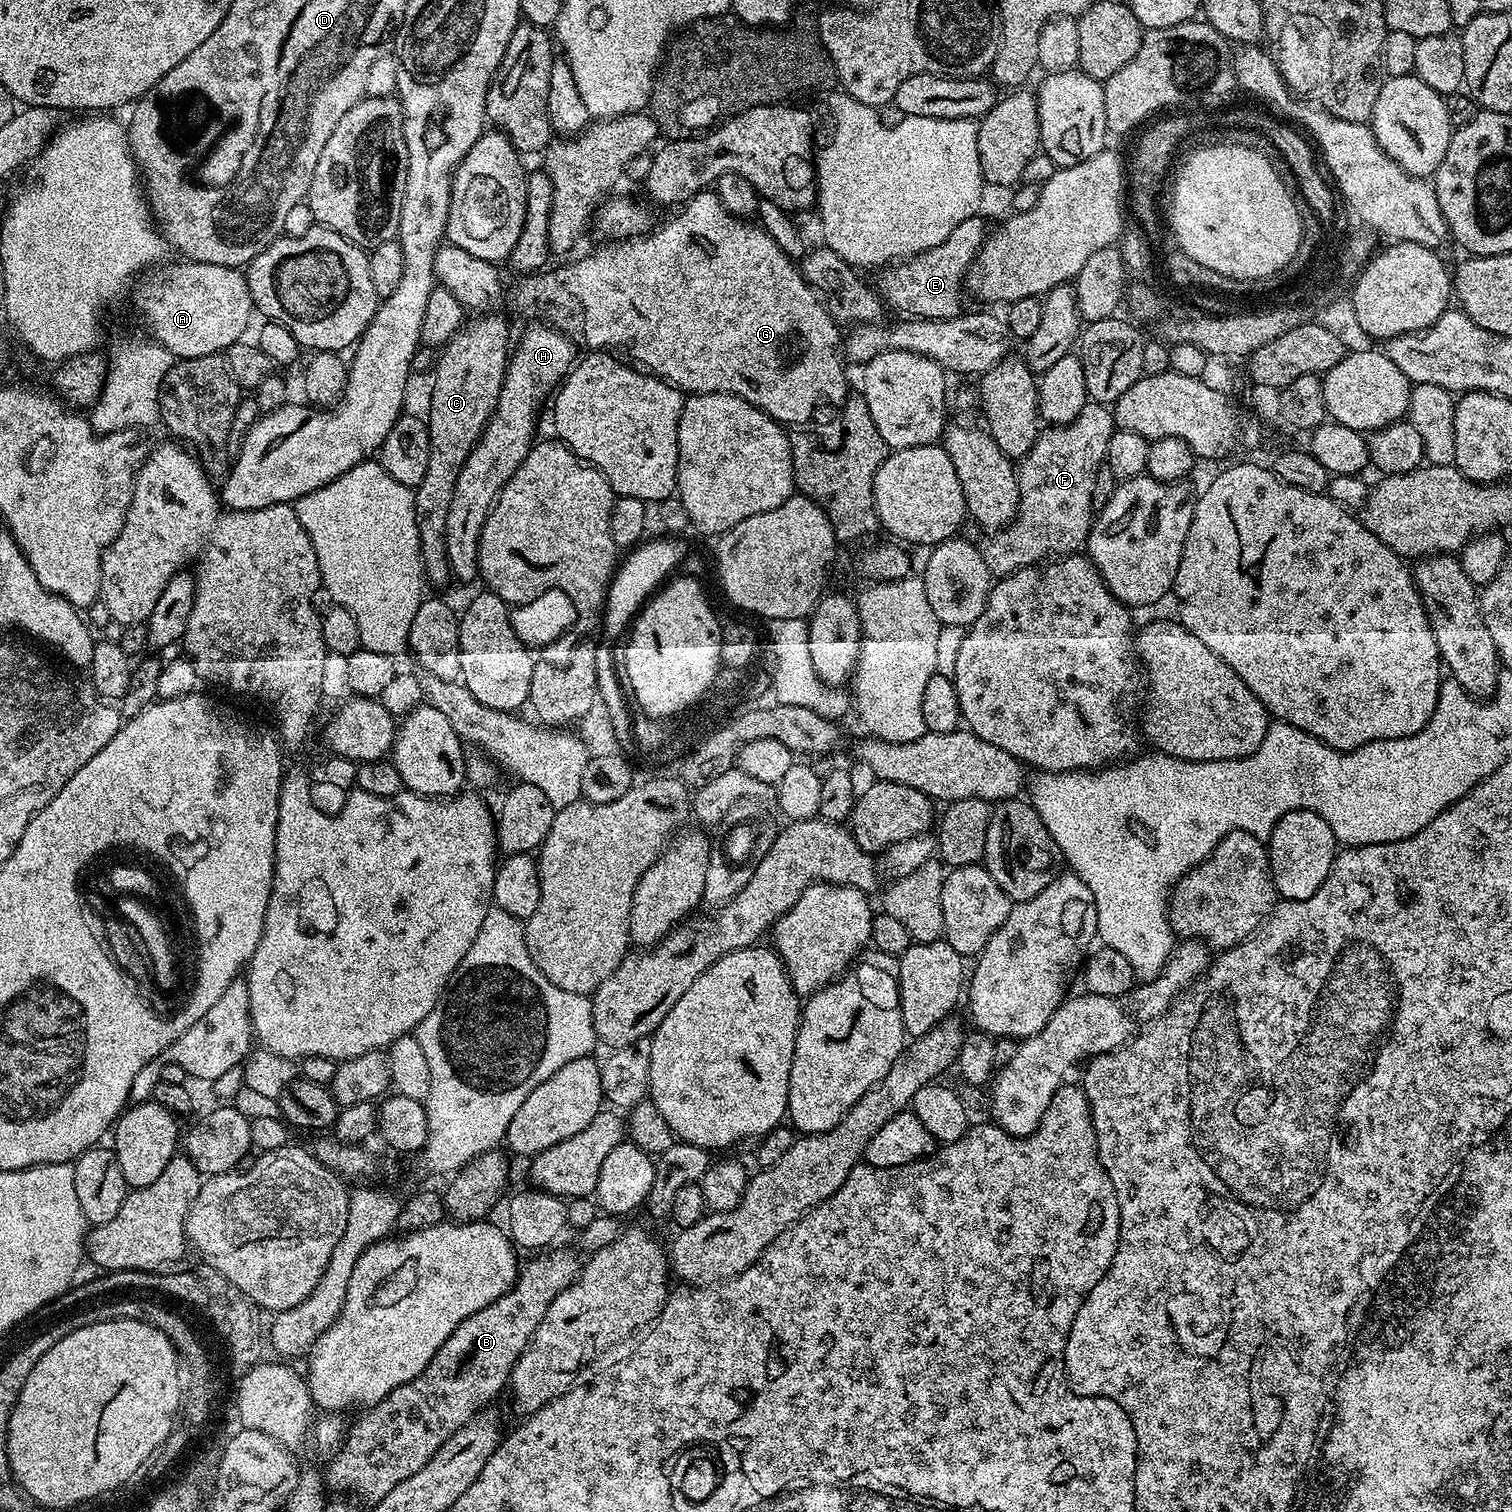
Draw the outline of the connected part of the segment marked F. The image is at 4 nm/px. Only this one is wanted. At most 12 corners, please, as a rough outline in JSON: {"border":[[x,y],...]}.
{"border":[[1090,402],[1018,461],[997,577],[1079,553],[1114,416]]}

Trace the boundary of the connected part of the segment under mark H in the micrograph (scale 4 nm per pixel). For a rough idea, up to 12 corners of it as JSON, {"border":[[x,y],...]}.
{"border":[[559,327],[526,329],[458,474],[448,566],[477,579],[488,511],[537,439],[540,403],[577,359]]}

